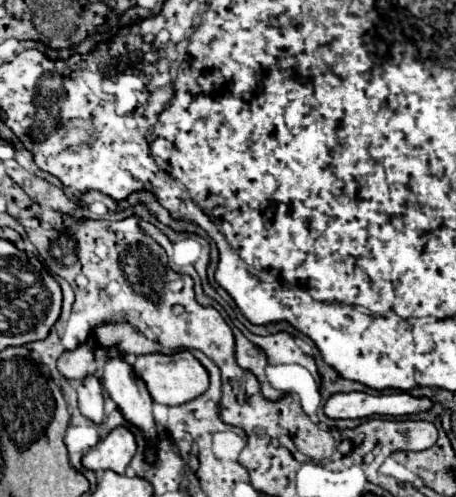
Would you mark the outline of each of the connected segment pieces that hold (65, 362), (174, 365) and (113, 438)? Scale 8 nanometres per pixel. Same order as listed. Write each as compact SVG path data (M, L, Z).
M79 345L77 349L65 351L59 357L57 369L65 379L85 379L91 363L93 363L93 351L87 345Z
M177 351L173 355L161 355L161 353L141 355L133 363L133 371L135 371L135 377L145 381L147 391L153 397L153 401L163 403L163 405L187 403L199 397L209 387L209 375L203 369L203 365L191 355L191 351Z
M117 427L113 429L105 439L101 439L95 449L91 449L83 457L83 467L91 471L115 471L123 475L127 471L127 465L131 457L137 451L135 437L127 427Z

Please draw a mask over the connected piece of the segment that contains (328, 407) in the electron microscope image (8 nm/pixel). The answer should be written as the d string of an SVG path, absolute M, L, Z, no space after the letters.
M405 391L397 393L335 393L325 403L325 413L331 419L361 419L361 417L373 417L373 415L411 415L421 413L431 407L431 401L421 397L413 397Z

